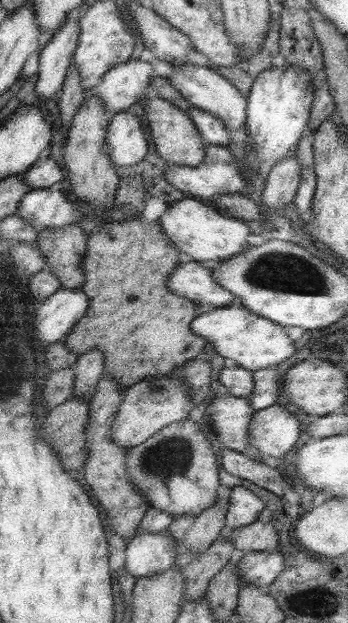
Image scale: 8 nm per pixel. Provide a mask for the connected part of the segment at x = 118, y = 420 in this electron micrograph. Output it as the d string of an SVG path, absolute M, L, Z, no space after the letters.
M195 358L164 375L148 375L126 387L110 426L110 441L116 446L130 449L164 426L181 421L194 405L210 396L210 380L210 363Z

